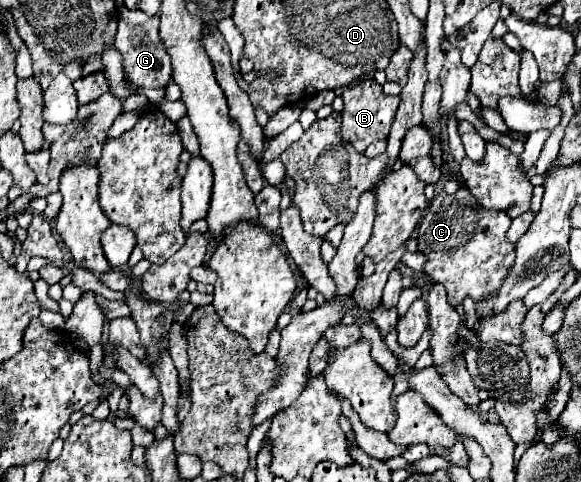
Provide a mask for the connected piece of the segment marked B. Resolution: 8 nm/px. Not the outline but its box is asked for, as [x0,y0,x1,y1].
[342,79,400,153]

